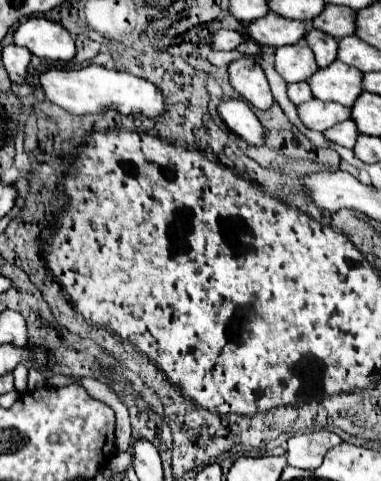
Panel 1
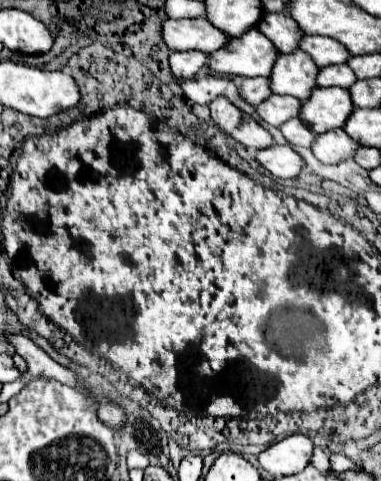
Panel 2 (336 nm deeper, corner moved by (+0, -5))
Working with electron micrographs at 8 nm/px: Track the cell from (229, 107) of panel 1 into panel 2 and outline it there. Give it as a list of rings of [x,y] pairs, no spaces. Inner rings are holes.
[[[271,146],[257,150],[255,158],[277,178],[297,178],[305,170],[303,158],[291,146]]]

